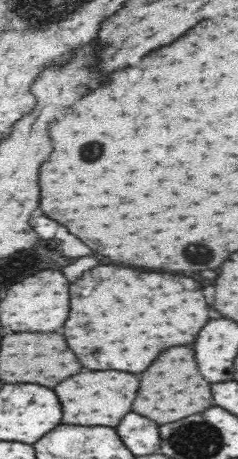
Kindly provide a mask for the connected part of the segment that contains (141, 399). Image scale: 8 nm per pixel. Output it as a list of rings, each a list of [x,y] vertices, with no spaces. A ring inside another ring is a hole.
[[[172,346],[170,350],[164,350],[160,354],[160,358],[156,358],[148,366],[148,370],[144,370],[140,374],[140,390],[136,394],[132,410],[140,416],[150,418],[156,424],[168,424],[168,422],[186,418],[190,414],[198,414],[200,410],[206,410],[208,406],[214,406],[212,396],[210,396],[210,384],[208,382],[192,382],[192,380],[202,380],[200,372],[196,368],[196,362],[194,362],[192,348]],[[188,388],[190,388],[190,400],[170,400],[176,396],[184,396],[184,390],[188,390]]]

